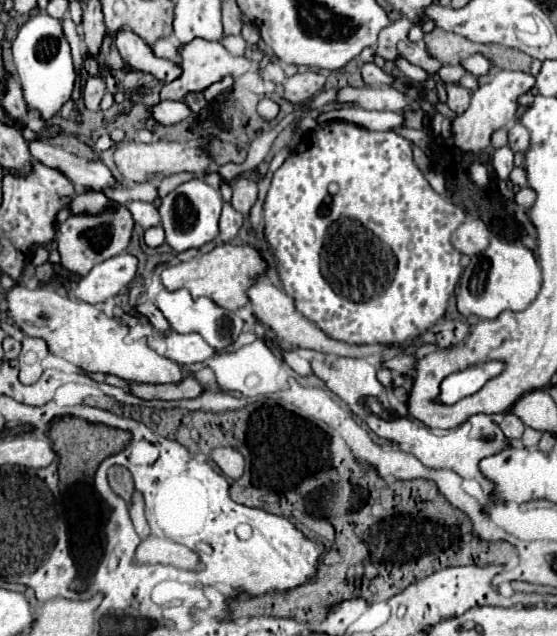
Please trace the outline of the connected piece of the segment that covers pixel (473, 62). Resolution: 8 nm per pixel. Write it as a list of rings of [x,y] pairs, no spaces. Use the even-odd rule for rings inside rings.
[[[475,53],[475,55],[467,57],[467,59],[463,59],[463,61],[461,61],[461,67],[463,67],[467,73],[475,75],[475,77],[489,75],[489,73],[495,69],[495,65],[493,65],[485,55],[481,55],[481,53]]]

